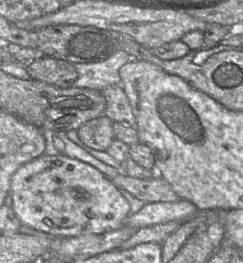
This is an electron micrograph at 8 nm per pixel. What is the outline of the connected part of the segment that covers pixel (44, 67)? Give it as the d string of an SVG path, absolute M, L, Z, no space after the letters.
M37 56L25 67L32 79L60 88L72 87L78 77L72 63L51 56Z

